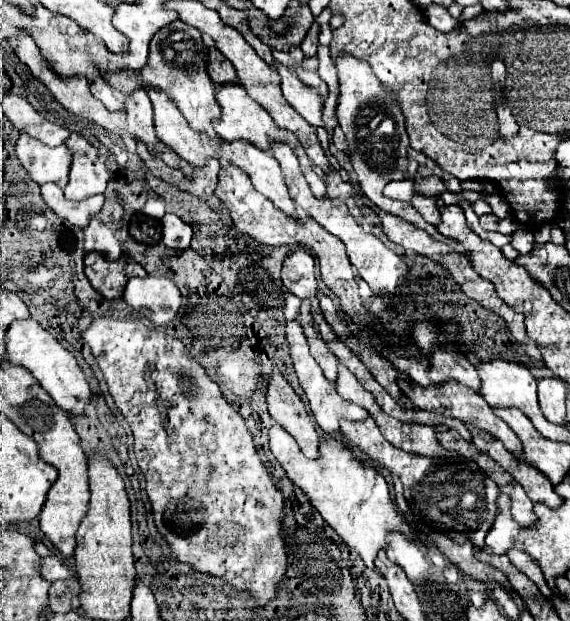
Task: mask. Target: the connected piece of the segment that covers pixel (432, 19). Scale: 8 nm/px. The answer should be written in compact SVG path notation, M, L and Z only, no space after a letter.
M431 3L427 9L425 9L425 15L427 15L427 23L431 27L435 27L437 31L443 31L443 33L449 33L457 27L457 19L453 19L445 7L441 5L435 5Z

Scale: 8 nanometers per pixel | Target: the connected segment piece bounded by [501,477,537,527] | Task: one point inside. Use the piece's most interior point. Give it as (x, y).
(521, 505)

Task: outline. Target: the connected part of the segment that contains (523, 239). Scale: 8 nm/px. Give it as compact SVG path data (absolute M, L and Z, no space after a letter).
M519 227L519 229L511 235L511 245L513 245L519 253L529 253L529 251L533 249L533 229Z

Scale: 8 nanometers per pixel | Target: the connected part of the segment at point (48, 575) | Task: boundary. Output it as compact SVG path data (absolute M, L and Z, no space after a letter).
M51 555L41 559L41 575L49 581L59 581L59 579L73 577L75 573L63 563L63 559L59 559L57 555Z

